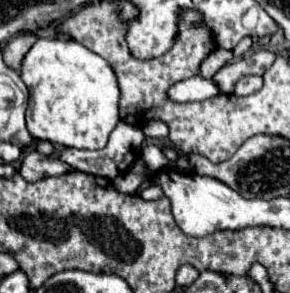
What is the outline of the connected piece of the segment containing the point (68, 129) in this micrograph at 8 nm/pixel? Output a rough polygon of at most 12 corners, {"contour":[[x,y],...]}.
{"contour":[[75,39],[23,57],[37,141],[105,147],[119,85]]}

